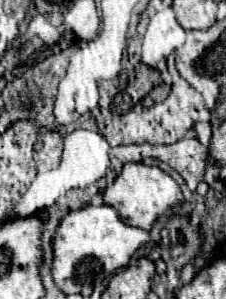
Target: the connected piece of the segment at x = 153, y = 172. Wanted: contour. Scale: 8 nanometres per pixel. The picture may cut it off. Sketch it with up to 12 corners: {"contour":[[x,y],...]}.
{"contour":[[125,163],[103,191],[127,225],[147,229],[185,203],[159,167]]}

